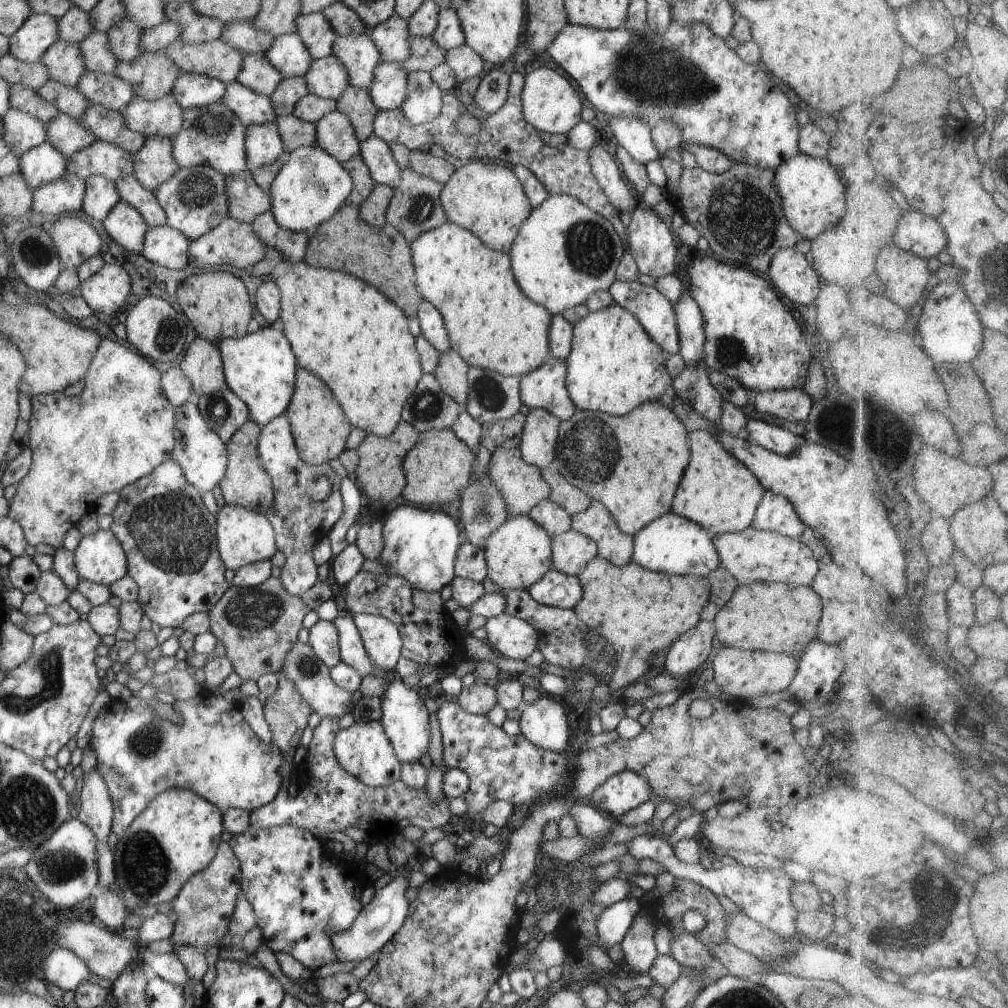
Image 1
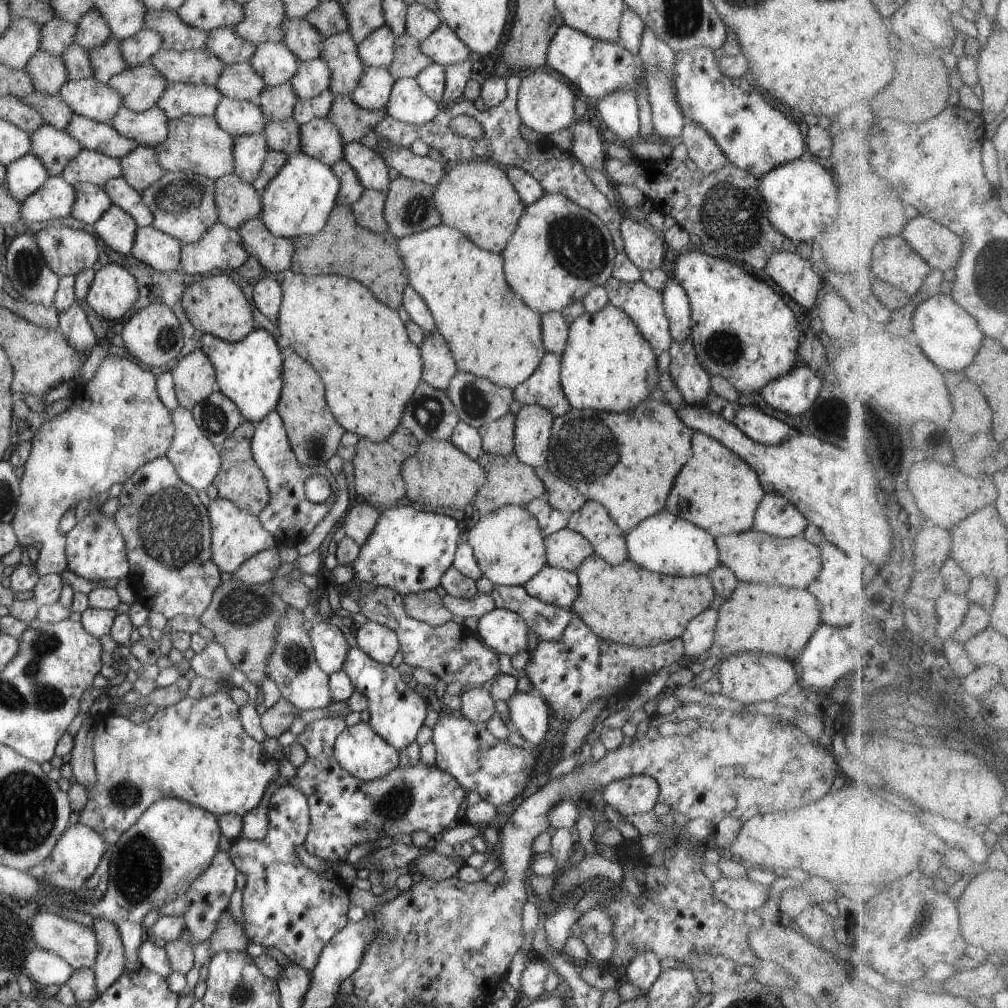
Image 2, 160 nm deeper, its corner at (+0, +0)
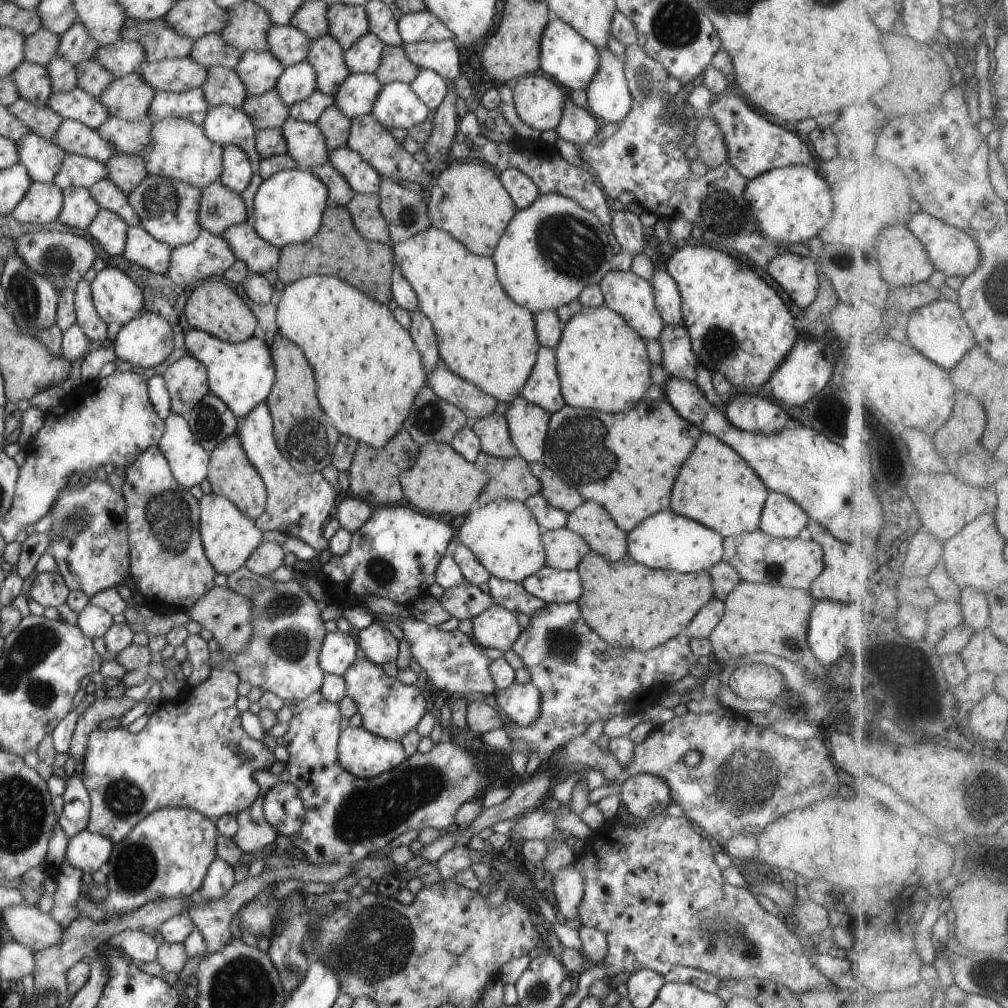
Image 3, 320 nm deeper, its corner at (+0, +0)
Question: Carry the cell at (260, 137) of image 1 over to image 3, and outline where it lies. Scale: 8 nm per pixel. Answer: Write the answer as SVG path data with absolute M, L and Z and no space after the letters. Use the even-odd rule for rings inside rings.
M226 145L222 159L223 171L219 181L237 195L241 195L252 178L252 165L248 155L234 145Z

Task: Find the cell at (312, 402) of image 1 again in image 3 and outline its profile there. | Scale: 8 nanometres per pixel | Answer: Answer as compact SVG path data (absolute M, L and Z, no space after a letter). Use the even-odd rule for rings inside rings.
M280 333L269 342L269 351L275 368L275 381L265 403L273 420L278 450L298 474L321 472L331 464L333 450L341 434L330 424L320 406L314 371L302 349Z

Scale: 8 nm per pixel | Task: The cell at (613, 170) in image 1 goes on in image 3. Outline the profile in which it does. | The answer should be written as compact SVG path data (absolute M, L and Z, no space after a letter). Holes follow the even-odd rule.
M570 96L565 98L565 103L562 109L562 116L556 128L557 135L568 142L572 141L576 147L581 147L599 131L599 124L596 123L596 118L585 108L576 105Z

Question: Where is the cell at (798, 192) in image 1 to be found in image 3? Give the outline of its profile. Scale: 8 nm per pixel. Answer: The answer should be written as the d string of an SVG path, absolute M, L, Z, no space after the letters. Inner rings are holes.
M790 165L778 167L750 179L744 198L753 212L758 232L774 243L806 243L818 236L833 213L830 180L823 180L816 166Z

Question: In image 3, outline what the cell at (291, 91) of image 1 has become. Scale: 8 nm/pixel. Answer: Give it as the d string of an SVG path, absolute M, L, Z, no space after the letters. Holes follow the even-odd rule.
M275 88L257 97L248 95L242 106L257 129L280 129L289 117L289 108L277 96Z

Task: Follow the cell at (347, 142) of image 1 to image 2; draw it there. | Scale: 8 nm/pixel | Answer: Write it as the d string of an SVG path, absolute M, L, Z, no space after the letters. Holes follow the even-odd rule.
M315 118L300 125L300 148L306 156L333 165L344 158L344 140L328 118Z

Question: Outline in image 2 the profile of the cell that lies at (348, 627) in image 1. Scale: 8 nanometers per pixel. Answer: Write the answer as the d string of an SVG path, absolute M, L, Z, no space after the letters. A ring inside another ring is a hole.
M356 647L348 650L342 670L350 676L356 692L362 692L368 698L369 724L374 732L398 752L406 749L408 744L414 744L428 716L428 705L402 680L397 668L375 662L364 650Z

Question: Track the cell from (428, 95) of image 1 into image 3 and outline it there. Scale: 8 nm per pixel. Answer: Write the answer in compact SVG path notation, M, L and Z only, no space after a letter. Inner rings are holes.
M392 81L382 87L370 114L388 130L408 130L432 116L432 112L416 96L410 85L400 81Z

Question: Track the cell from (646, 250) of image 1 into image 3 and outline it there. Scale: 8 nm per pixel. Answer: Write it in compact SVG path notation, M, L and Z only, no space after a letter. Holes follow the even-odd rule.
M625 208L613 211L610 228L622 249L633 252L633 256L642 253L644 248L644 228L638 215Z

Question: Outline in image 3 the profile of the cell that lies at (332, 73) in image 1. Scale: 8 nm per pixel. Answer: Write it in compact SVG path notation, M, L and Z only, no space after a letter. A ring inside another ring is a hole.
M305 60L285 68L278 77L275 91L280 100L291 107L316 90L316 71Z

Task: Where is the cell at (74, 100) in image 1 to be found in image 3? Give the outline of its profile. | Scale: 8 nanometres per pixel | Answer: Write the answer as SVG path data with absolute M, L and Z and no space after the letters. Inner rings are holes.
M20 98L7 106L7 109L12 116L28 127L30 133L41 136L45 141L51 141L54 138L54 133L63 121L63 118L51 108L37 107Z

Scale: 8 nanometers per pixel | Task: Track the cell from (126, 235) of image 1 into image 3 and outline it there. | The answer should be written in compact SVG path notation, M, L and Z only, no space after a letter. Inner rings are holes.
M100 209L86 230L110 256L121 256L124 252L128 227L116 213Z

